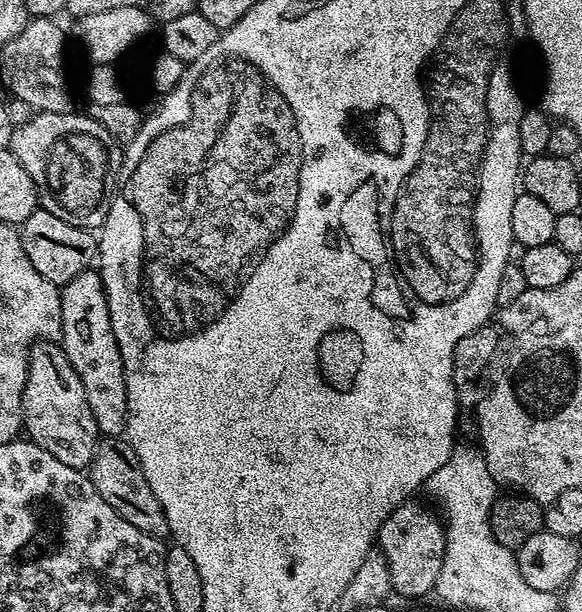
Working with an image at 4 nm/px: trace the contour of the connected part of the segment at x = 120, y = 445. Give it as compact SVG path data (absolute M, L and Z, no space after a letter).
M105 437L97 445L92 464L86 471L92 479L94 488L110 508L114 508L130 524L134 524L139 531L164 538L169 535L169 522L162 512L162 506L150 490L149 481L142 471L141 462L138 460L134 448L123 437Z

